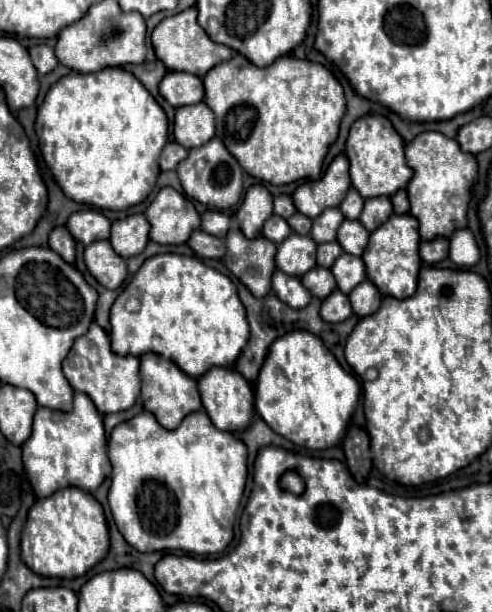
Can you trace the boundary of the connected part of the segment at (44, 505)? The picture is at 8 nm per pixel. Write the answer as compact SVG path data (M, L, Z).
M64 487L64 489L58 489L50 497L38 499L30 507L24 529L22 529L22 559L34 573L44 575L44 577L74 579L74 577L84 575L98 561L102 561L106 553L108 553L108 525L106 525L104 509L88 491L78 489L78 487Z

